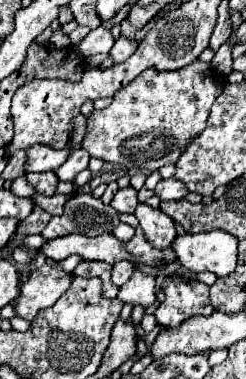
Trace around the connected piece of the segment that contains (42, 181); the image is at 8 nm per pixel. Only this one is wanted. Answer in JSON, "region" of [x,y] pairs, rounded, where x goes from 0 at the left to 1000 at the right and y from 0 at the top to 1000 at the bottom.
{"region":[[[163,454],[163,459],[106,459],[106,475],[114,485],[179,512],[179,517],[211,517],[220,501],[228,501],[228,485],[236,485],[236,464],[220,454]]]}

